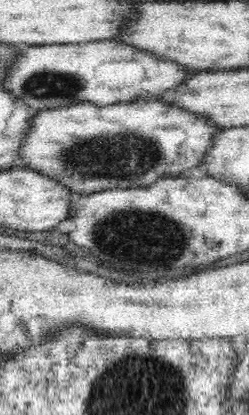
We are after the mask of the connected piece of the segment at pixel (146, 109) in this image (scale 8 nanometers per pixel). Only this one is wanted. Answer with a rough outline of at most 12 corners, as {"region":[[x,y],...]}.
{"region":[[162,99],[38,111],[22,167],[71,191],[201,167],[222,127]]}

